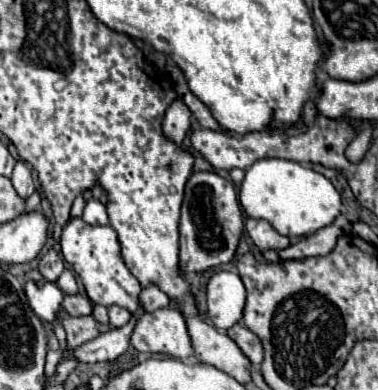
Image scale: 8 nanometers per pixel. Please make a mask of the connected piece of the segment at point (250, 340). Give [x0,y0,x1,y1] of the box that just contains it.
[227,322,263,366]

